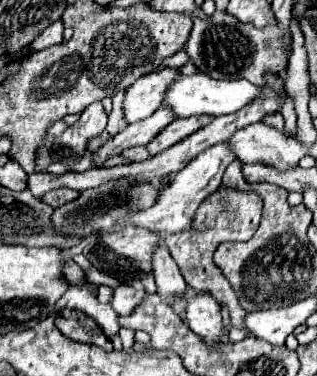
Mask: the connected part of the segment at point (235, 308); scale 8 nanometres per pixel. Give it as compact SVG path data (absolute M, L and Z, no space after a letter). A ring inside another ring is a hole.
M218 187L218 191L212 193L208 199L204 199L200 203L200 207L196 209L192 229L166 235L166 239L164 239L170 255L174 257L174 261L178 263L178 267L182 271L182 277L184 277L188 289L192 289L194 293L208 293L218 303L228 305L232 325L238 327L238 329L240 329L240 325L236 325L236 321L240 321L240 317L244 315L244 309L236 301L235 291L230 287L228 279L224 277L224 273L212 261L212 255L214 255L214 251L220 243L248 241L260 225L262 207L264 207L264 203L258 197L258 193L246 193L246 191L238 191L238 189L232 189L232 187Z

